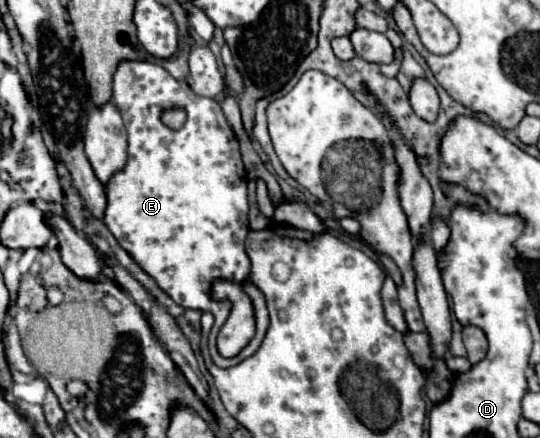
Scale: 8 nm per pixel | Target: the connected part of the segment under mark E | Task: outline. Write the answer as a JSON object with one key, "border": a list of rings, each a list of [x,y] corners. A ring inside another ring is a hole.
{"border":[[[121,60],[119,68],[113,76],[113,102],[119,106],[123,114],[123,122],[127,128],[127,162],[125,166],[109,178],[105,184],[107,208],[105,208],[105,224],[109,232],[117,238],[123,250],[131,254],[131,258],[159,284],[163,292],[171,296],[183,308],[211,312],[215,316],[215,324],[209,334],[209,354],[219,368],[229,368],[249,358],[263,342],[265,332],[269,328],[269,314],[265,306],[263,294],[249,282],[249,258],[245,254],[245,236],[249,232],[247,212],[247,180],[245,168],[241,162],[239,140],[231,130],[221,104],[215,98],[201,98],[193,94],[191,88],[177,82],[165,68],[153,62],[135,62]],[[171,108],[183,108],[187,112],[185,126],[181,130],[171,130],[161,122],[161,114]],[[215,278],[225,278],[231,282],[243,282],[247,296],[253,302],[253,312],[257,318],[257,332],[251,342],[233,358],[221,358],[215,346],[217,332],[225,324],[231,312],[231,302],[215,302],[211,300],[211,282]]]}

